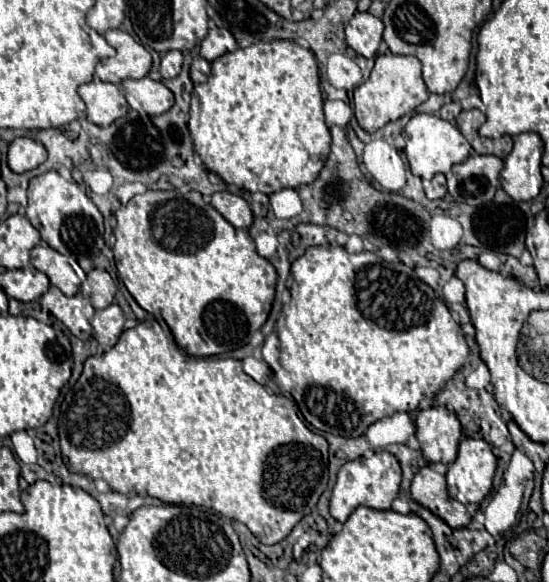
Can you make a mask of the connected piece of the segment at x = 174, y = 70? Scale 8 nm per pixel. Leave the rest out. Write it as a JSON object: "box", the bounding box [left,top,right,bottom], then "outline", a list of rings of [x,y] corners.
{"box":[161,51,183,79],"outline":[[[167,51],[161,57],[161,75],[165,79],[177,77],[181,73],[181,65],[183,65],[183,55],[179,51]]]}

